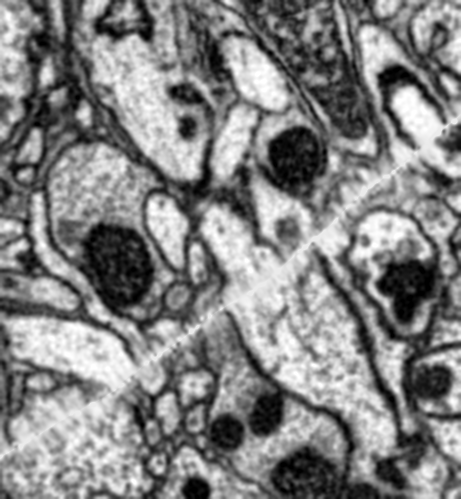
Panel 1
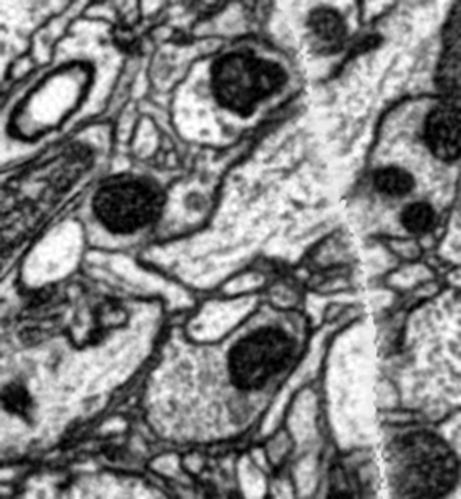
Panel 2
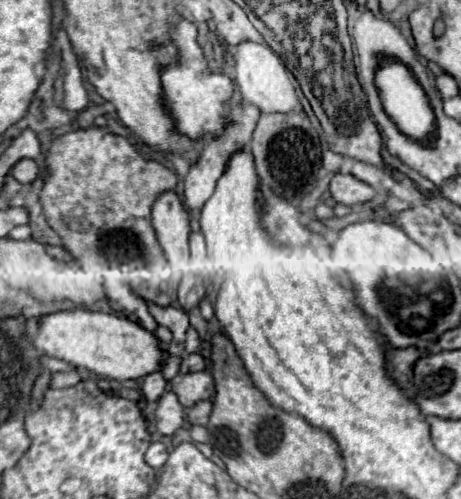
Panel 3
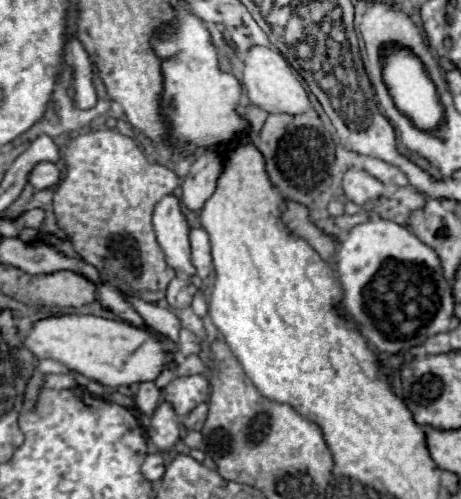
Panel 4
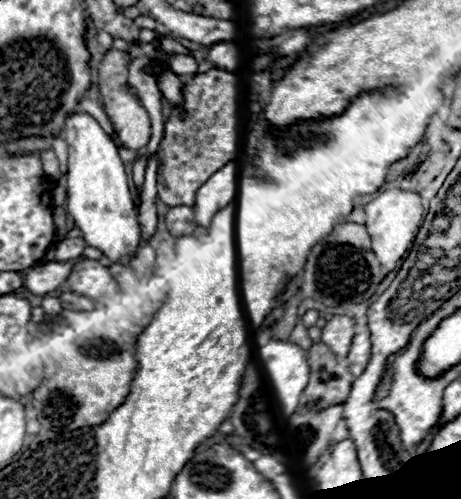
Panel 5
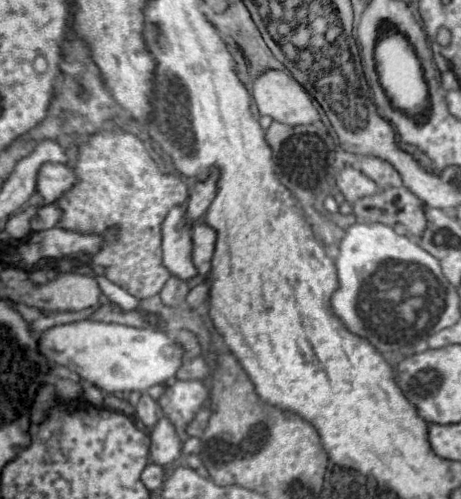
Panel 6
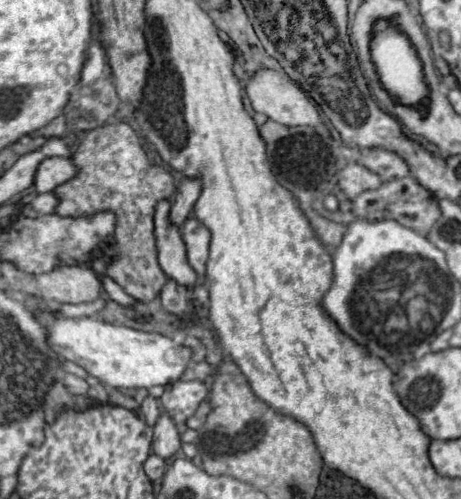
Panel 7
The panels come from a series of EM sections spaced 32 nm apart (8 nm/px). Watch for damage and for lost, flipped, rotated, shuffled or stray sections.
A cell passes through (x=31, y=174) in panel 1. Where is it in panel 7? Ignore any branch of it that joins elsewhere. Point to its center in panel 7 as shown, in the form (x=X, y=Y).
(x=54, y=171)

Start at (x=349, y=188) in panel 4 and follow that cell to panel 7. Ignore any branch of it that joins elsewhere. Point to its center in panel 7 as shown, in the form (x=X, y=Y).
(x=355, y=179)

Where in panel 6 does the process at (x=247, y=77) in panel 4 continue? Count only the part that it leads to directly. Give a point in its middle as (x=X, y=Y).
(x=279, y=97)

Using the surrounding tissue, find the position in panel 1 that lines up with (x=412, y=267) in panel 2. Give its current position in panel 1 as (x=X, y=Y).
(x=178, y=420)

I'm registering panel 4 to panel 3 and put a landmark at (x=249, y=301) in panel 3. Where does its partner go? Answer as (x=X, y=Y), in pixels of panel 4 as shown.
(x=247, y=302)

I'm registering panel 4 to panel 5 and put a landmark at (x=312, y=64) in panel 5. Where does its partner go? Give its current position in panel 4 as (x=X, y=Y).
(x=104, y=56)

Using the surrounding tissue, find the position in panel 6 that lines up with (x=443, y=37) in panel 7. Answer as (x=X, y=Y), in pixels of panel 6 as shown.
(x=443, y=34)

